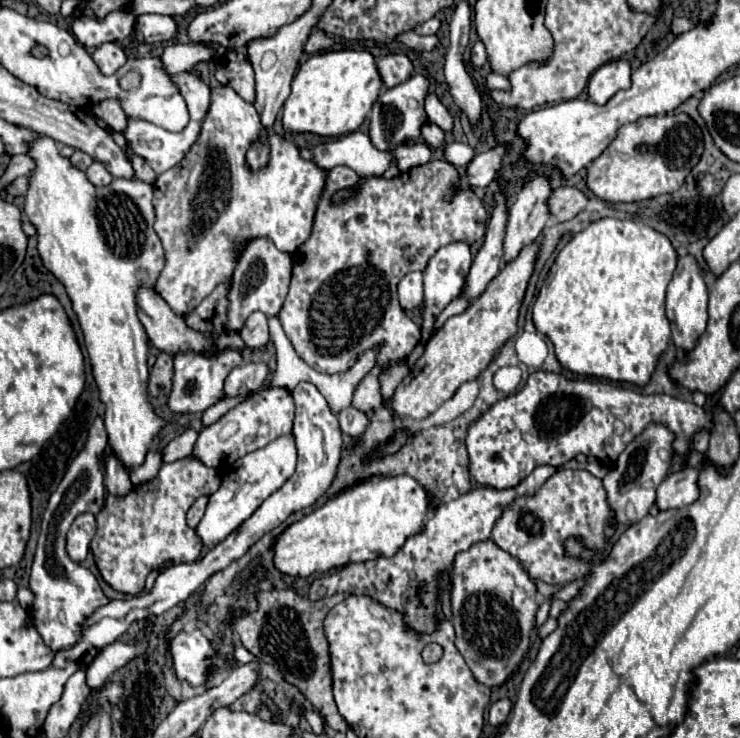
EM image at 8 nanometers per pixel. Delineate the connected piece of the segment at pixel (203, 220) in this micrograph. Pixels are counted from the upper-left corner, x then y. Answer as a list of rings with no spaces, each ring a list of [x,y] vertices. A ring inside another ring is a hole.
[[[211,88],[211,104],[199,132],[199,140],[191,146],[187,156],[175,168],[159,174],[155,182],[155,232],[161,238],[165,250],[165,266],[159,280],[153,284],[155,292],[171,306],[171,310],[187,318],[207,298],[217,284],[225,282],[237,264],[233,254],[235,242],[249,242],[257,236],[269,236],[283,252],[293,254],[307,236],[311,236],[311,224],[315,222],[315,204],[319,204],[319,192],[327,182],[327,170],[307,162],[299,156],[299,150],[277,134],[269,134],[271,160],[261,172],[251,172],[245,162],[249,144],[259,138],[261,122],[253,104],[247,104],[233,88]]]

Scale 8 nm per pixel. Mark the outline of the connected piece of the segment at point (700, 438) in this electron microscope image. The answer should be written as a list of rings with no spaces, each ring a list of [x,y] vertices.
[[[701,430],[693,436],[693,450],[705,454],[707,452],[707,444],[709,444],[709,432],[707,430]]]

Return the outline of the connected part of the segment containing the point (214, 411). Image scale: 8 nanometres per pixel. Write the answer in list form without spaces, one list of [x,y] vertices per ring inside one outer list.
[[[247,394],[247,396],[235,396],[235,398],[231,398],[231,400],[227,400],[227,398],[219,400],[215,406],[207,408],[207,412],[203,412],[203,424],[205,424],[205,426],[207,426],[207,424],[213,424],[217,418],[221,418],[225,412],[229,412],[231,408],[235,408],[239,402],[243,402],[243,400],[247,400],[247,398],[251,398],[251,394]]]

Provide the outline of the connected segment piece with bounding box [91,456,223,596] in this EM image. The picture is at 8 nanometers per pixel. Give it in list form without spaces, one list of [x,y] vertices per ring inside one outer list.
[[[195,456],[163,464],[159,474],[147,484],[135,486],[127,496],[107,494],[107,502],[97,518],[97,534],[91,552],[103,580],[117,592],[137,596],[143,592],[145,578],[153,570],[167,570],[175,564],[193,564],[201,558],[203,544],[193,528],[187,526],[187,512],[199,496],[211,496],[223,482],[215,468],[207,468]]]

